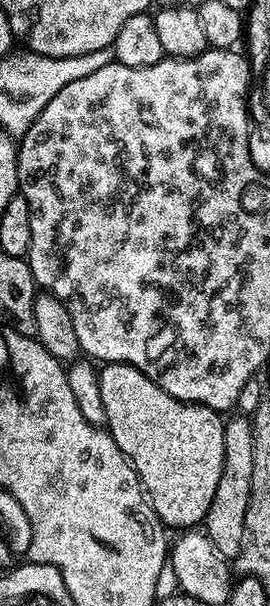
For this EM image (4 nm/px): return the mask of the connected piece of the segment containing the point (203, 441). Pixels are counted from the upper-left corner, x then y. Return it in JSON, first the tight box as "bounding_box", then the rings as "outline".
{"bounding_box":[98,362,225,528],"outline":[[[110,362],[101,365],[98,370],[102,388],[102,404],[106,407],[106,427],[112,439],[122,448],[128,462],[136,469],[140,485],[148,495],[154,512],[165,527],[196,528],[203,523],[214,491],[218,488],[218,476],[222,476],[222,436],[225,419],[221,411],[212,410],[197,402],[183,402],[170,392],[166,392],[154,380],[150,380],[138,368],[125,362]]]}

